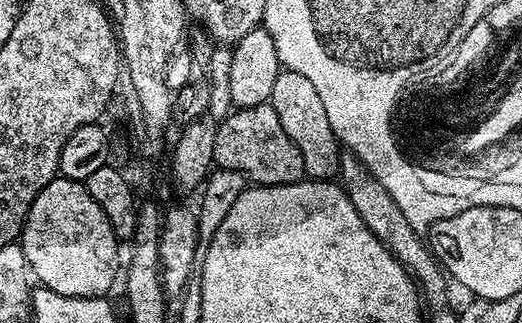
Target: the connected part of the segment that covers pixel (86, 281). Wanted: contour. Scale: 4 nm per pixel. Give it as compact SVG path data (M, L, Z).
M54 178L35 198L25 224L21 228L19 243L36 283L55 290L55 294L104 297L105 291L116 280L118 283L117 248L119 248L119 242L111 230L111 222L107 222L107 214L99 210L95 198L91 198L91 194L85 189L82 181Z

